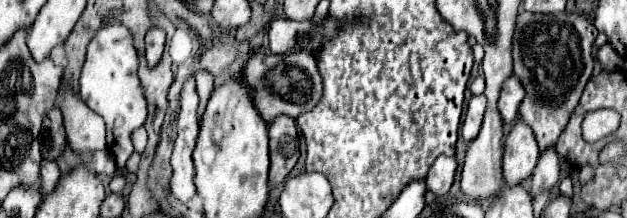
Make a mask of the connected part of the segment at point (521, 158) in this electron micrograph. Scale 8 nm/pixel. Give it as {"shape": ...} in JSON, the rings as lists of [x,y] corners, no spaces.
{"shape":[[[518,119],[504,143],[502,167],[504,167],[506,183],[516,185],[522,179],[530,177],[530,173],[534,171],[534,165],[538,163],[538,157],[540,157],[540,149],[532,127],[526,125],[522,119]]]}

